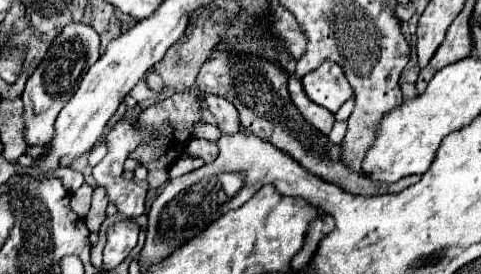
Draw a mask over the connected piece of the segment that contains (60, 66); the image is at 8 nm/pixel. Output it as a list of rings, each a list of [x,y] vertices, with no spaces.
[[[85,24],[65,26],[65,30],[55,38],[53,46],[49,48],[49,54],[45,56],[45,62],[41,62],[41,66],[31,74],[21,94],[23,136],[29,146],[45,146],[49,142],[49,138],[53,136],[53,124],[59,110],[71,98],[73,90],[77,90],[77,82],[81,82],[83,72],[89,70],[89,66],[93,66],[93,62],[97,62],[99,56],[101,56],[101,40],[91,26]]]

